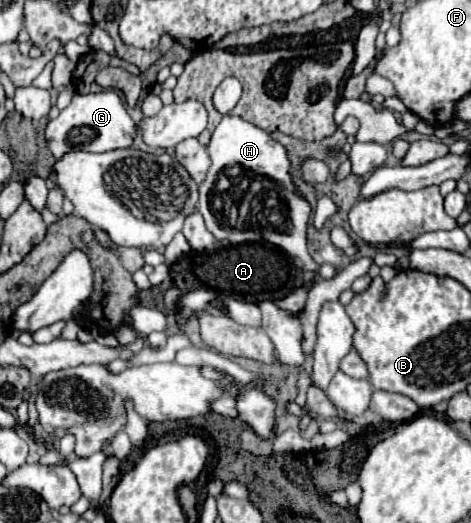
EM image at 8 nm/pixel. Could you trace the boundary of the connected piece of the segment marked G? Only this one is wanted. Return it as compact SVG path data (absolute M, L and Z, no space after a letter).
M103 90L97 94L75 94L71 104L55 120L49 120L45 128L47 146L55 158L63 156L63 152L69 150L109 152L117 148L129 148L135 140L135 134L137 126L115 90Z

